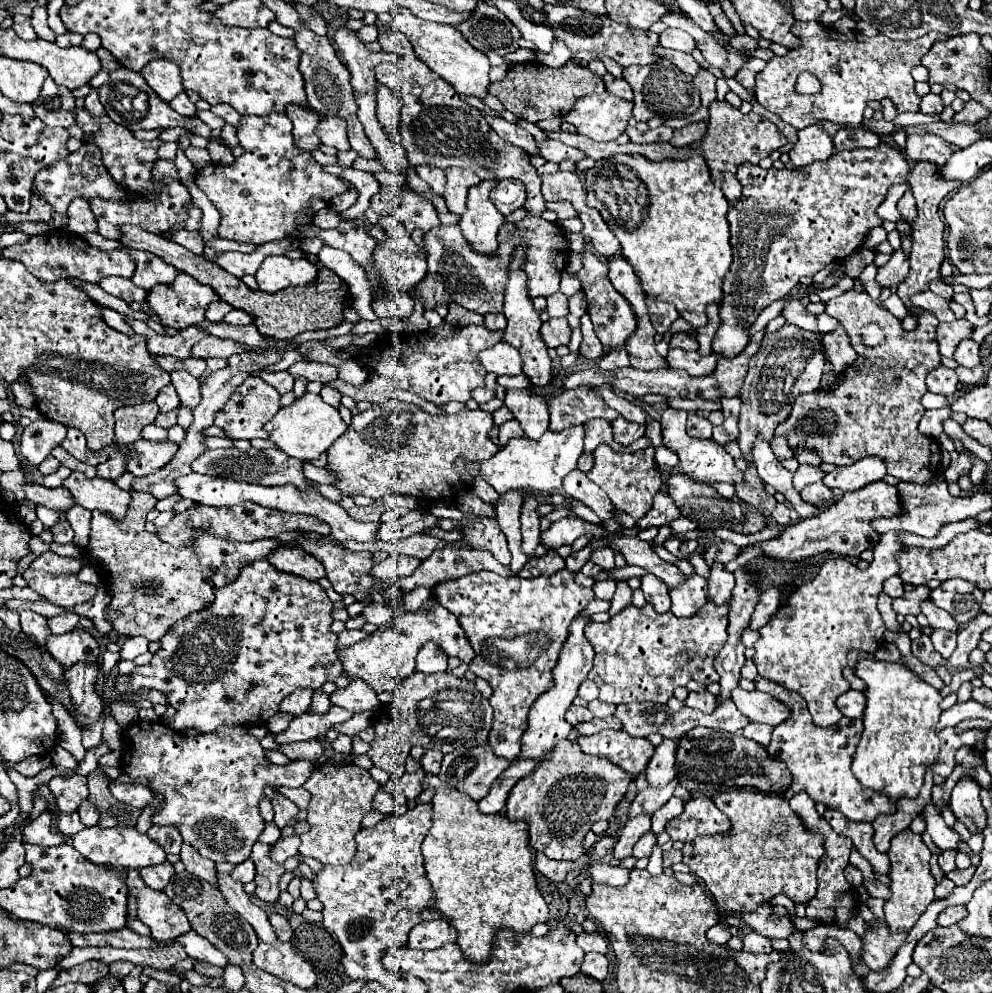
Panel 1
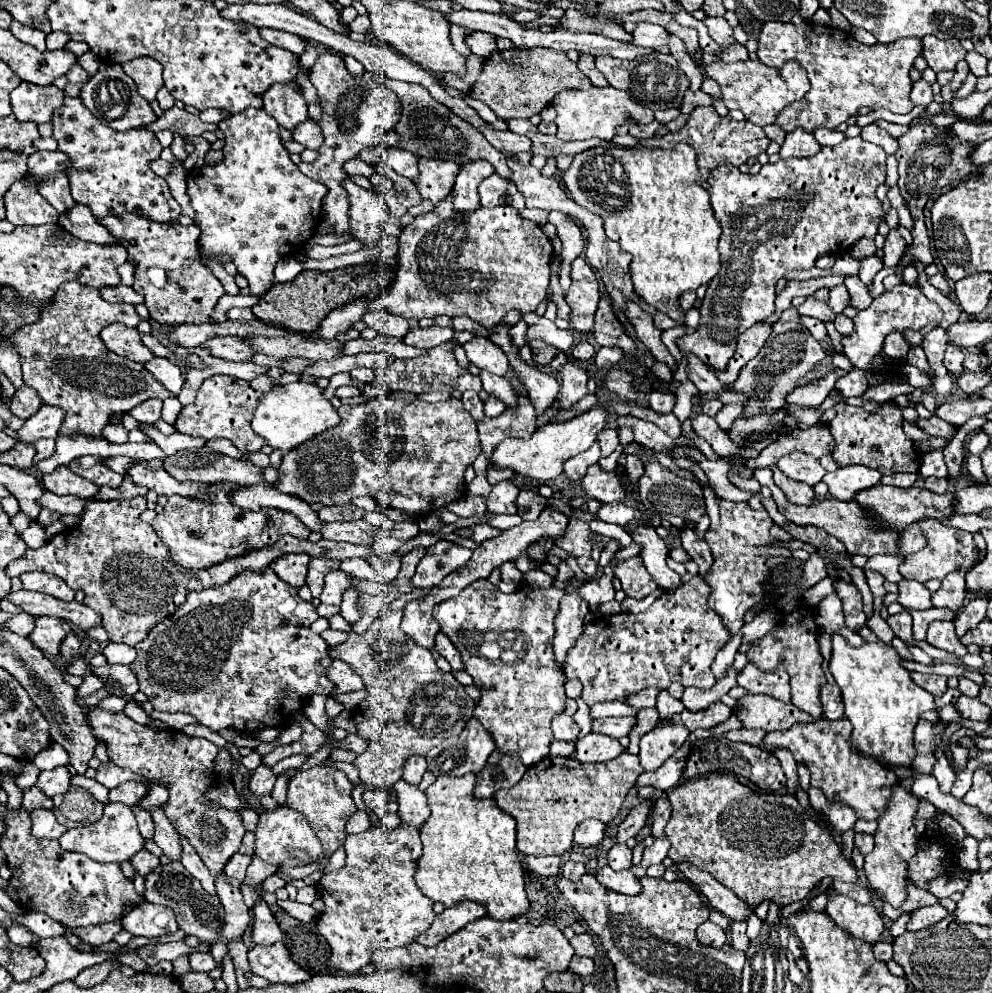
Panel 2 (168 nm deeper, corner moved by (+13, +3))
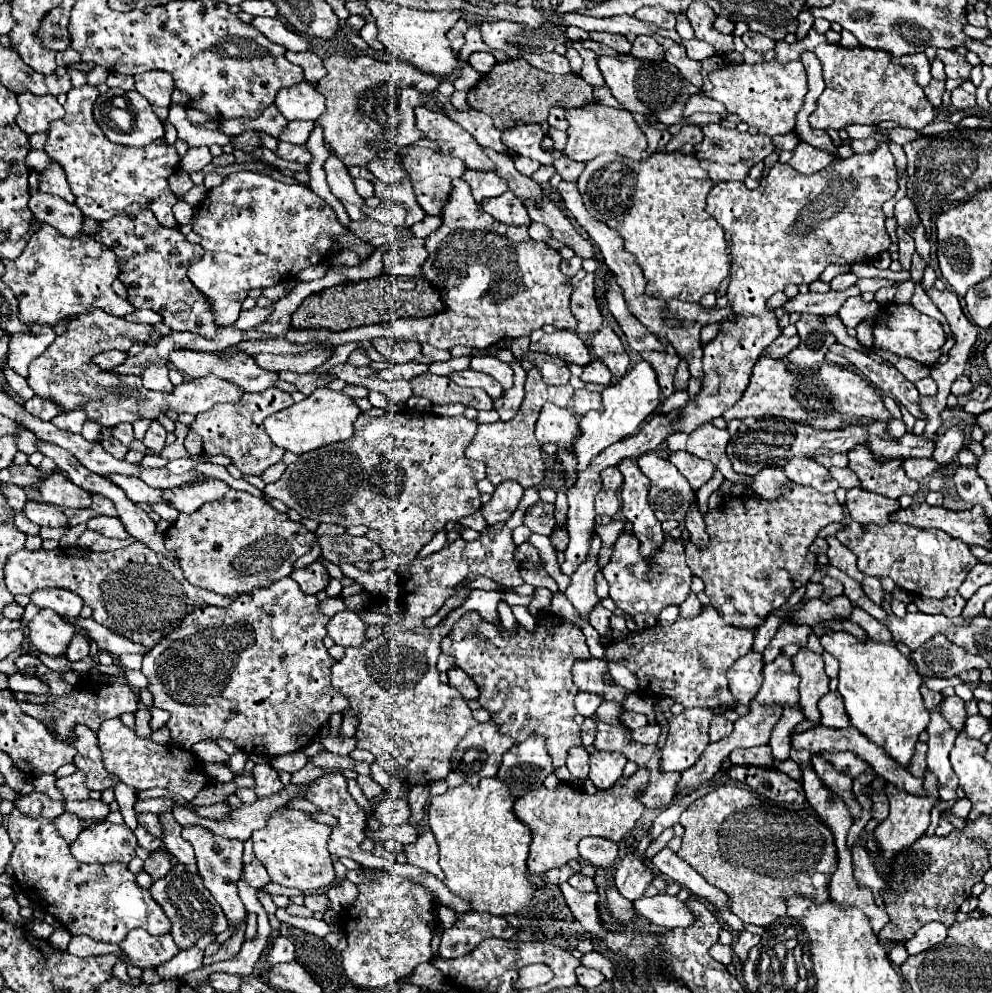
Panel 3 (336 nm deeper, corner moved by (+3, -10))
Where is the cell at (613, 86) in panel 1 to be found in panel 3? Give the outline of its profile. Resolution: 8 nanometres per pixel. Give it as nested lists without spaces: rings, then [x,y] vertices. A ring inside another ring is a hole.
[[[572,41],[572,47],[580,53],[580,57],[582,57],[582,61],[584,61],[584,63],[582,63],[582,71],[580,71],[582,79],[584,79],[586,83],[590,83],[590,85],[598,85],[598,87],[604,85],[604,77],[602,77],[598,65],[596,65],[596,53],[584,49],[580,41]]]

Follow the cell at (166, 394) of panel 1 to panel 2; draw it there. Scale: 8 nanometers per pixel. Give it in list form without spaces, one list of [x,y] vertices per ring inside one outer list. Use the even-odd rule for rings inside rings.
[[[154,398],[154,400],[144,400],[136,408],[132,408],[130,416],[134,416],[138,422],[152,424],[152,422],[160,420],[160,410],[162,410],[162,400]]]

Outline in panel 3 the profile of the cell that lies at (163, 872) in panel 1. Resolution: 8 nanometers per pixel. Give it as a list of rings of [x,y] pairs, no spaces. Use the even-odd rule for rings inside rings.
[[[158,849],[158,851],[152,851],[150,857],[144,861],[144,869],[152,875],[152,879],[162,879],[164,873],[168,873],[172,869],[170,865],[170,853],[166,849]]]

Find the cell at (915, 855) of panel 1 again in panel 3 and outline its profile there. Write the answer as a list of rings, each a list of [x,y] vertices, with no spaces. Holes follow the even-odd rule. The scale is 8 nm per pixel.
[[[926,771],[924,775],[924,793],[922,795],[912,795],[912,793],[904,793],[900,789],[896,789],[892,783],[886,785],[886,797],[890,801],[890,813],[884,821],[880,821],[874,829],[874,835],[878,839],[878,843],[882,845],[882,853],[886,859],[894,857],[898,851],[902,851],[904,847],[912,845],[918,837],[922,837],[930,825],[930,811],[938,801],[938,781],[936,775],[932,771]]]

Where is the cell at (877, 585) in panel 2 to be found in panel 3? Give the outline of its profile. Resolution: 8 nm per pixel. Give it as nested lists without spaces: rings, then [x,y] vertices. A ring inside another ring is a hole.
[[[864,577],[862,589],[864,589],[864,593],[866,593],[876,605],[880,605],[880,601],[884,599],[884,589],[882,589],[882,585],[880,585],[880,579],[876,579],[876,577]]]

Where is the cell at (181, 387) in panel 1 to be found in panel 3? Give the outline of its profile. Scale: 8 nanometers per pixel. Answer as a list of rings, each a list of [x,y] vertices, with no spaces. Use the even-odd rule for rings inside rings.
[[[148,363],[142,369],[142,383],[146,389],[152,389],[152,391],[172,393],[172,389],[174,389],[174,385],[168,379],[168,367],[156,365],[156,363]]]

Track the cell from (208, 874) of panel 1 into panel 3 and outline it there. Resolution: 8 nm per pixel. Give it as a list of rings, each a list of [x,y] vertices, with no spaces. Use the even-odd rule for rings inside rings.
[[[138,813],[136,819],[138,819],[138,823],[140,823],[144,829],[148,829],[152,835],[162,837],[162,829],[160,829],[158,815],[154,815],[154,813]]]

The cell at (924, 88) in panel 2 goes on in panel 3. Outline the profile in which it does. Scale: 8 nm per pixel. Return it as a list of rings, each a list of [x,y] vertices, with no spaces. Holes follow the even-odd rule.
[[[932,79],[928,87],[924,87],[924,93],[928,97],[928,101],[932,101],[932,105],[940,107],[942,105],[942,93],[944,93],[944,81],[938,81],[938,79]]]

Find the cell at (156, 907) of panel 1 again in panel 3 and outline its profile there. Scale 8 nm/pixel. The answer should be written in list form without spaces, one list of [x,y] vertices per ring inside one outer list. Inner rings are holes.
[[[144,929],[130,931],[128,937],[118,947],[122,949],[126,961],[140,969],[158,967],[180,951],[170,933],[154,937]]]

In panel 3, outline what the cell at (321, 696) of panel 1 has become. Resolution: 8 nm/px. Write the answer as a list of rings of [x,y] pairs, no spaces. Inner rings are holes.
[[[330,751],[320,753],[310,761],[316,767],[324,767],[324,769],[354,769],[354,765],[356,765],[356,761],[352,757],[340,757],[340,755],[334,755]]]

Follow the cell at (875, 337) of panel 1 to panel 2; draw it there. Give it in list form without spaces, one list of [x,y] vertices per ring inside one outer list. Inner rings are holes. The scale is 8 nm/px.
[[[902,282],[894,286],[890,292],[884,292],[878,298],[874,298],[874,302],[866,310],[860,310],[860,314],[854,318],[854,332],[842,336],[844,354],[850,358],[850,362],[856,368],[868,370],[872,366],[874,356],[880,354],[886,334],[894,330],[904,332],[906,328],[920,330],[926,324],[940,324],[940,320],[942,320],[942,310],[938,308],[938,304],[928,300],[920,288],[914,288]]]

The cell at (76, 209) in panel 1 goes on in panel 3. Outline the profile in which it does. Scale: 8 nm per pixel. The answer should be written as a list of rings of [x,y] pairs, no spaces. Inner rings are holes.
[[[50,161],[50,165],[40,173],[38,187],[44,193],[52,193],[52,195],[66,199],[68,203],[74,203],[74,195],[70,193],[70,185],[66,181],[64,169],[56,161]]]

